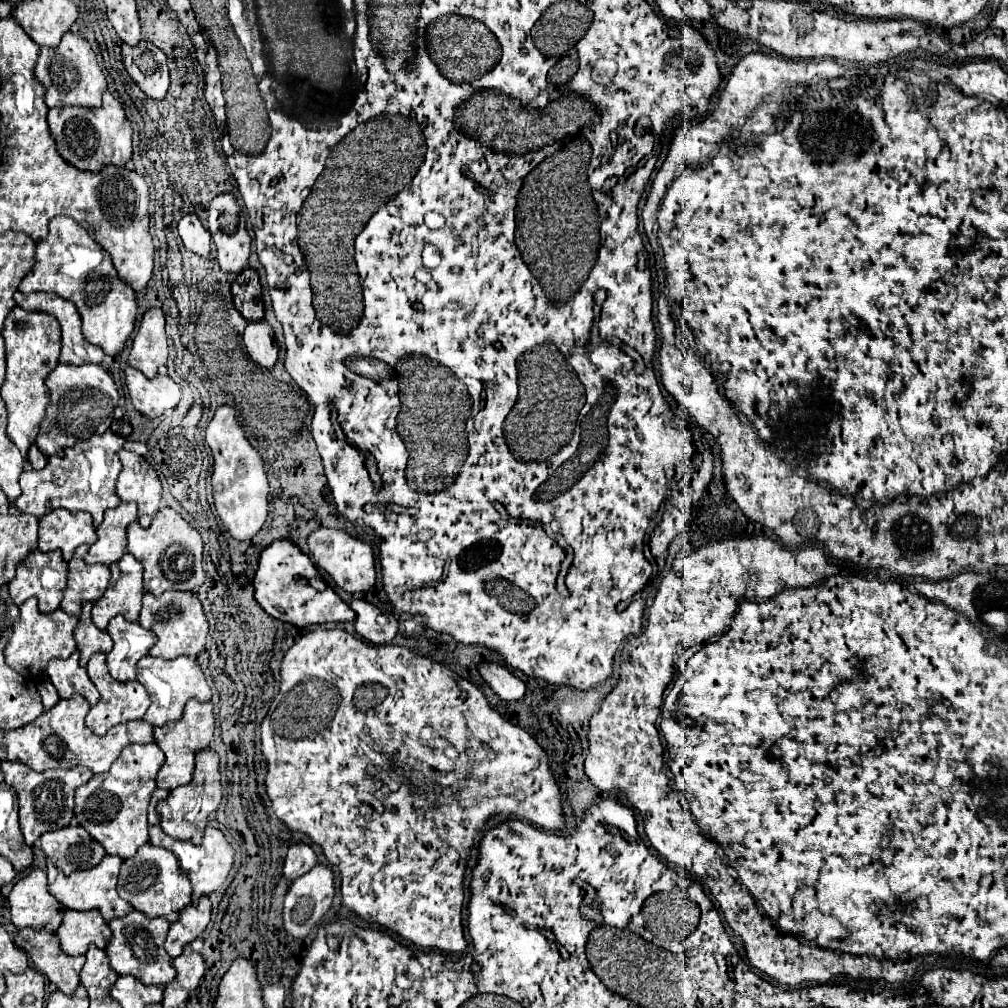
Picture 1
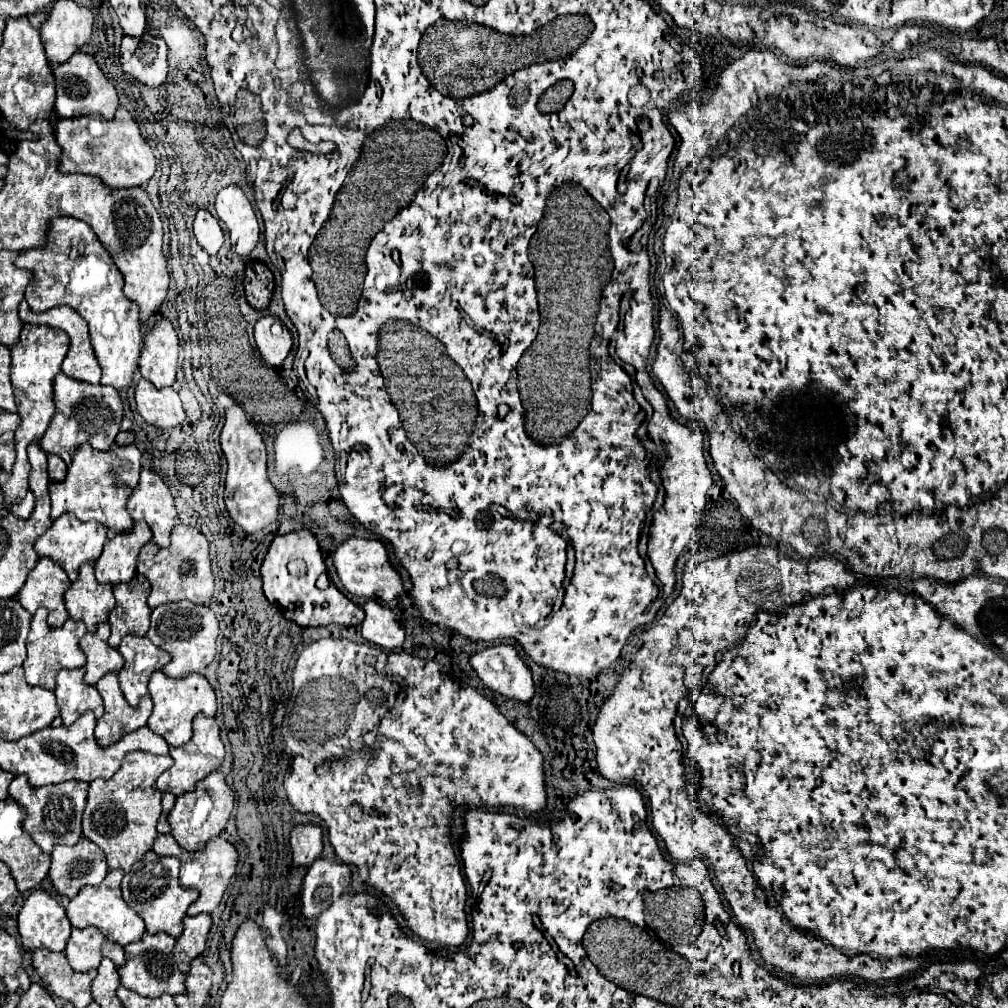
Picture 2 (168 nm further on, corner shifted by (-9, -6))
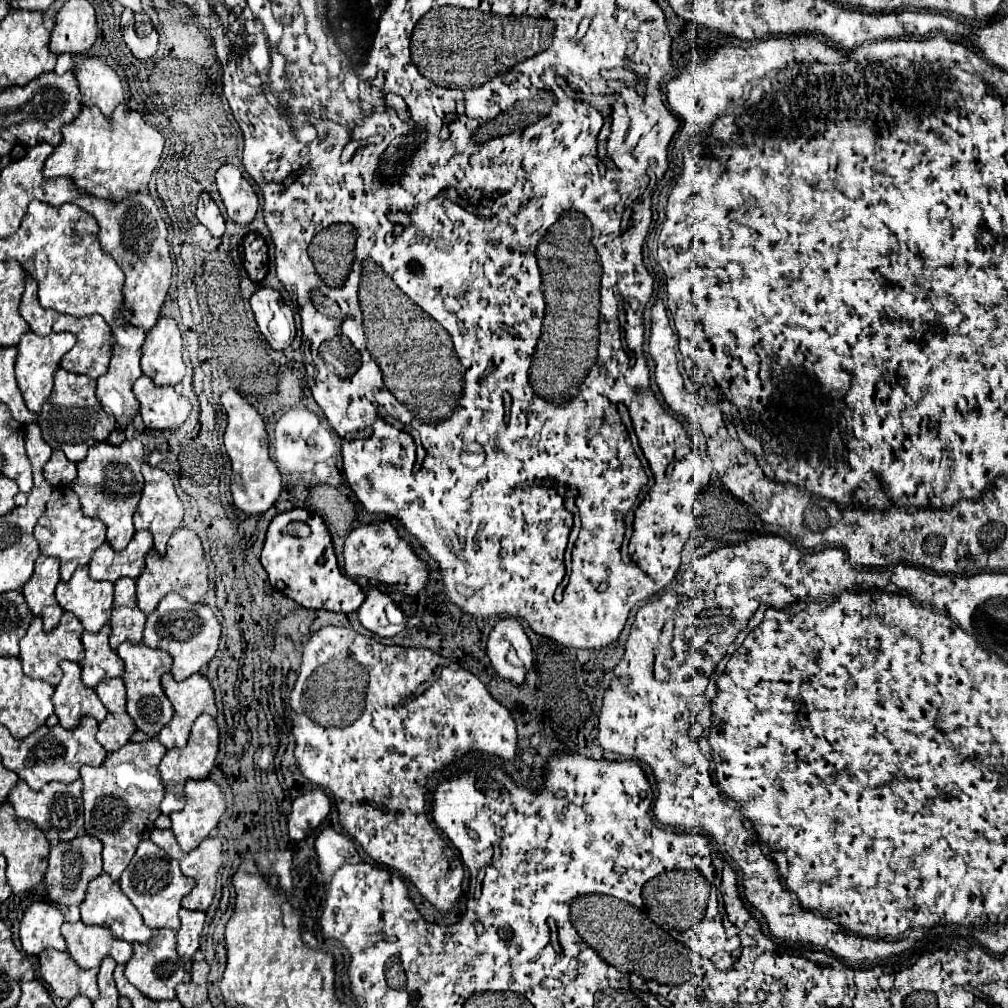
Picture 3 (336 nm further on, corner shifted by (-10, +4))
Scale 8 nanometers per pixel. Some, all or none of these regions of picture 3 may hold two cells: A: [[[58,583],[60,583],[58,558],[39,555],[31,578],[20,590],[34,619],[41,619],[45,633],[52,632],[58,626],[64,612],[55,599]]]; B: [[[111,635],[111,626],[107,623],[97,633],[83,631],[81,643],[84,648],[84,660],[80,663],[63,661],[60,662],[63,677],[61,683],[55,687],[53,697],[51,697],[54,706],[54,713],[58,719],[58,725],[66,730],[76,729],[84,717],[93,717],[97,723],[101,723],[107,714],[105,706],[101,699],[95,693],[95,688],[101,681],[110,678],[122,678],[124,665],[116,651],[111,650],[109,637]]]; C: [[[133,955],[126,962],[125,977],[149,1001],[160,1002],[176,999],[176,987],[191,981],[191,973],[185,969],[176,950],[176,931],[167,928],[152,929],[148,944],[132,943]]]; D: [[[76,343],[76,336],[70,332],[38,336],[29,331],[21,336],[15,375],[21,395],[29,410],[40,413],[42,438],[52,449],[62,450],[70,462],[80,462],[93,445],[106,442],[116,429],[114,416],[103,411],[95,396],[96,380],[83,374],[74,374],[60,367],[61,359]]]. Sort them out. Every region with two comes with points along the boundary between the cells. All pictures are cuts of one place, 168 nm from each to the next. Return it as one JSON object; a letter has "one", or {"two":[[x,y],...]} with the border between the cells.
{"A":"one","B":{"two":[[80,663],[80,680],[85,685],[94,689]]},"C":"one","D":{"two":[[59,366],[53,374],[52,389],[42,403],[40,412]]}}

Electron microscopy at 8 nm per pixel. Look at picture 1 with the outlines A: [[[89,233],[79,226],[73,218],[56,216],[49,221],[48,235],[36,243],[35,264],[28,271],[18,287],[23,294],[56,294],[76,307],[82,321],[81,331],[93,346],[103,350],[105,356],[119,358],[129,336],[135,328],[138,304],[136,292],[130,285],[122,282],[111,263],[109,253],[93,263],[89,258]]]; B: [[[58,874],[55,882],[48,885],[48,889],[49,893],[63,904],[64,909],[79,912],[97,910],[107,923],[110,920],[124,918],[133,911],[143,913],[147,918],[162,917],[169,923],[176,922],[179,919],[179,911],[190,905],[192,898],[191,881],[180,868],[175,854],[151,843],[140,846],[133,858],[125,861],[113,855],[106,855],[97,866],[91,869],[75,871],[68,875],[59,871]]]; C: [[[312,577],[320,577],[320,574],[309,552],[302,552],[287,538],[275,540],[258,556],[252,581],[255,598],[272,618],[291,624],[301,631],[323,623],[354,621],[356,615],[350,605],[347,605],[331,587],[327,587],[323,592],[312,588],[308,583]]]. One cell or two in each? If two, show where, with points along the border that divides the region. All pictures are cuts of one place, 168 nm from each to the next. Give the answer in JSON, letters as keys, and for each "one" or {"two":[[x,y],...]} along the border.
{"A":"one","B":{"two":[[124,861],[119,866],[115,889],[118,895],[134,910]]},"C":"one"}

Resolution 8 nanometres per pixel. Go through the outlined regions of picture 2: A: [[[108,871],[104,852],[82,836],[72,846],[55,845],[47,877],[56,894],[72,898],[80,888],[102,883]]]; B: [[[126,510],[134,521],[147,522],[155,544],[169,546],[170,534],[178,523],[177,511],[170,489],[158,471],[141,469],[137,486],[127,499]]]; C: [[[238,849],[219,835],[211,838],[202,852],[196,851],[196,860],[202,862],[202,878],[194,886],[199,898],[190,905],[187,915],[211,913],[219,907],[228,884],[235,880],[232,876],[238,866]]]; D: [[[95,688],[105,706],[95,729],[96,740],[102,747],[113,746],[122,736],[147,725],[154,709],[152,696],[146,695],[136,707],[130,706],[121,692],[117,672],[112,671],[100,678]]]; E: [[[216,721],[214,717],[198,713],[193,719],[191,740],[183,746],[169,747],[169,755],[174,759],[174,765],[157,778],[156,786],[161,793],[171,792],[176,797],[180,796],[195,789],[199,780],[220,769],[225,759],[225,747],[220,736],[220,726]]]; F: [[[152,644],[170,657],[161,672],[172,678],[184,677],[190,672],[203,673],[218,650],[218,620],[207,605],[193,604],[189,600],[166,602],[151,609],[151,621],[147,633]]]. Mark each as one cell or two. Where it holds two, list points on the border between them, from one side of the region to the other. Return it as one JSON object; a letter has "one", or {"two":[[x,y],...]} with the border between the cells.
{"A":"one","B":"one","C":"one","D":"one","E":"one","F":"one"}

